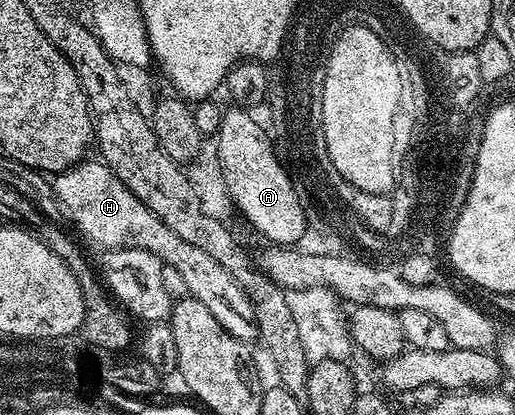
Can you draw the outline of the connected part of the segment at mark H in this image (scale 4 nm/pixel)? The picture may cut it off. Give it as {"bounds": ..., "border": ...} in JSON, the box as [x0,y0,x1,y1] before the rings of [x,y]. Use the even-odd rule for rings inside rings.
{"bounds":[55,159,259,343],"border":[[[84,159],[77,165],[58,174],[55,181],[55,197],[59,200],[61,208],[67,212],[69,220],[75,224],[74,232],[80,238],[92,241],[95,245],[100,245],[100,250],[108,249],[140,249],[141,251],[153,251],[157,259],[161,259],[164,265],[173,267],[176,271],[181,271],[181,276],[185,278],[185,287],[190,297],[205,303],[209,307],[211,314],[233,335],[238,341],[244,343],[253,342],[258,338],[259,328],[253,315],[253,307],[249,307],[249,299],[241,287],[237,287],[237,282],[233,280],[233,275],[213,259],[213,255],[208,255],[201,251],[201,247],[193,247],[193,243],[185,243],[177,231],[169,231],[121,179],[102,160]]]}

